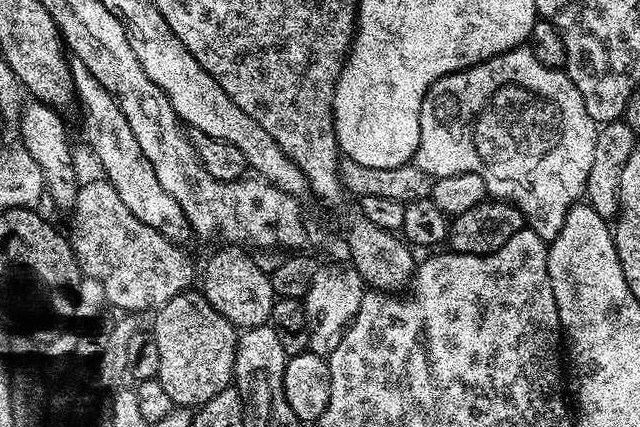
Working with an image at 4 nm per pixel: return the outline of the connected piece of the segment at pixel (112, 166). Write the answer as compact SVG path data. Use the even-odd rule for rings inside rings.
M78 61L71 63L72 83L76 89L78 106L84 109L84 134L88 137L88 146L96 153L98 161L104 165L103 177L115 188L118 196L122 196L122 204L142 220L142 224L150 224L162 236L171 238L177 244L184 244L187 238L193 237L192 225L186 220L186 212L178 204L166 188L158 182L146 152L142 152L133 129L126 122L122 108L117 104L113 94L108 92L86 68L86 64Z

